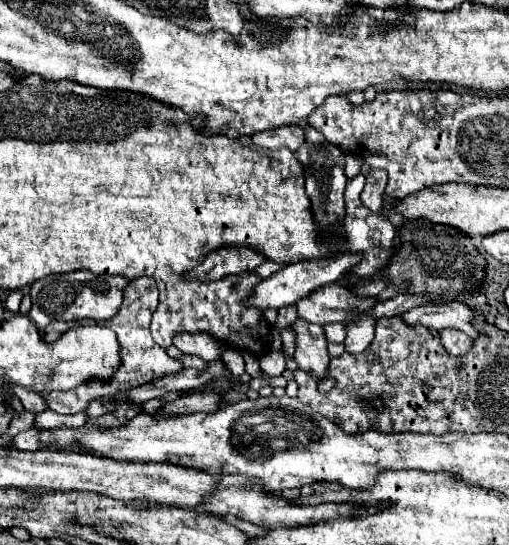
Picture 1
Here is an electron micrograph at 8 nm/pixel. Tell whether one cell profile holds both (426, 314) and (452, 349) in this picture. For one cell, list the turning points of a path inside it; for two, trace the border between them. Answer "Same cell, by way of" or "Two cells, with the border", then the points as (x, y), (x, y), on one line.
Two cells, with the border (440, 332), (443, 329), (458, 329), (463, 333), (469, 334), (471, 336), (471, 339), (474, 340)

